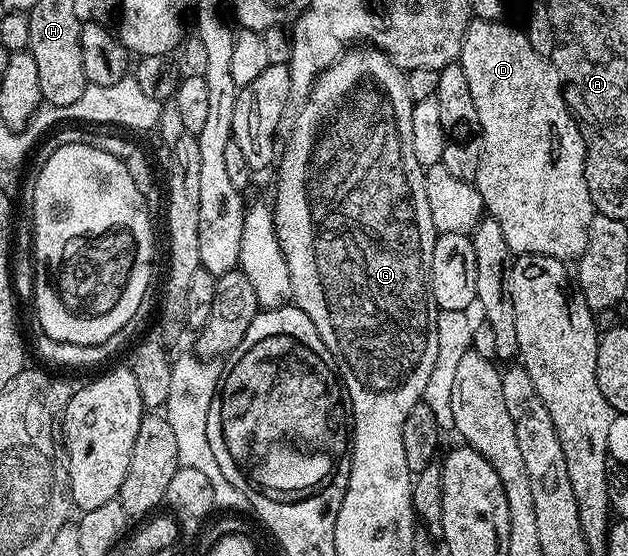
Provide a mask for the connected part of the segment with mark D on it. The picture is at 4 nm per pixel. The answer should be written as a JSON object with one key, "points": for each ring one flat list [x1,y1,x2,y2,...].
{"points":[[470,19,465,37,461,43,461,55,459,63,463,75,467,78,467,87,471,92,471,102,475,102,475,114,477,115,476,127,481,128,479,139,481,142,481,157,479,158,479,170,475,186,485,203,486,213,495,222,499,222,499,230,503,230,503,238,507,242,510,253,543,254,556,260,566,262,576,261,583,254,589,237,589,227,595,215,591,194,587,194,587,178,585,177,585,143,581,137,581,131,577,129,577,121,573,119,573,113,565,104,565,93,561,90,561,79,555,70,555,66,546,57,535,54,531,42,527,42,524,31,520,27,512,28,501,20]]}

